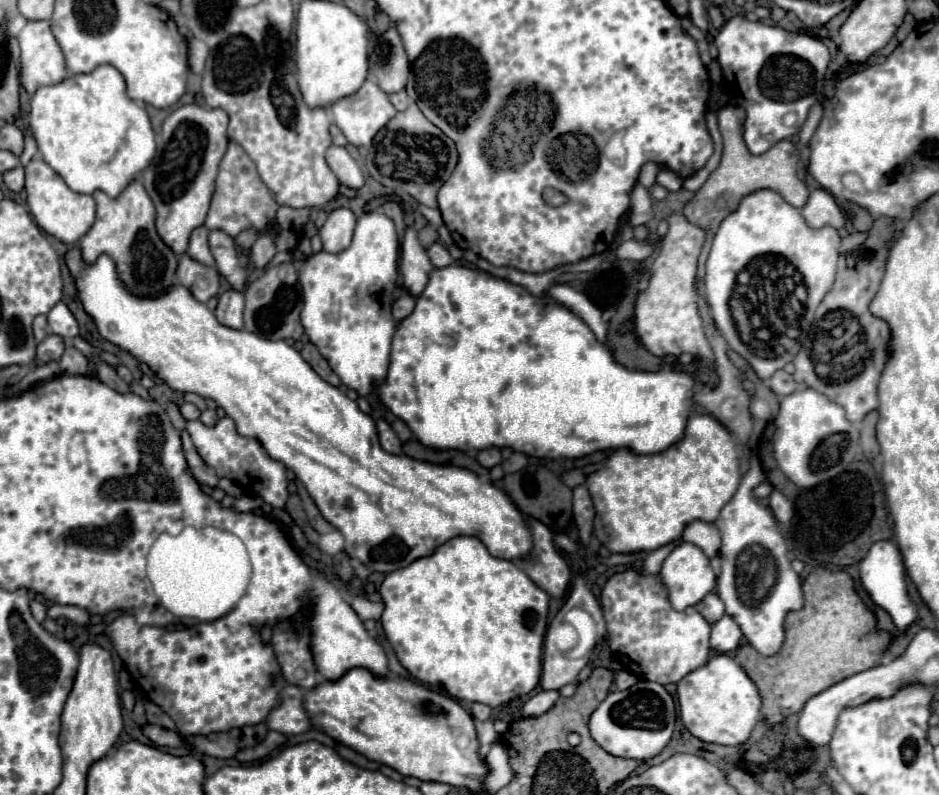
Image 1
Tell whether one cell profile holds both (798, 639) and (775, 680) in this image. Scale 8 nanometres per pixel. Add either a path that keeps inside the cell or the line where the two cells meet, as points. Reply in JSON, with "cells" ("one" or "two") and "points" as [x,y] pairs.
{"cells":"one","points":[[780,680]]}

